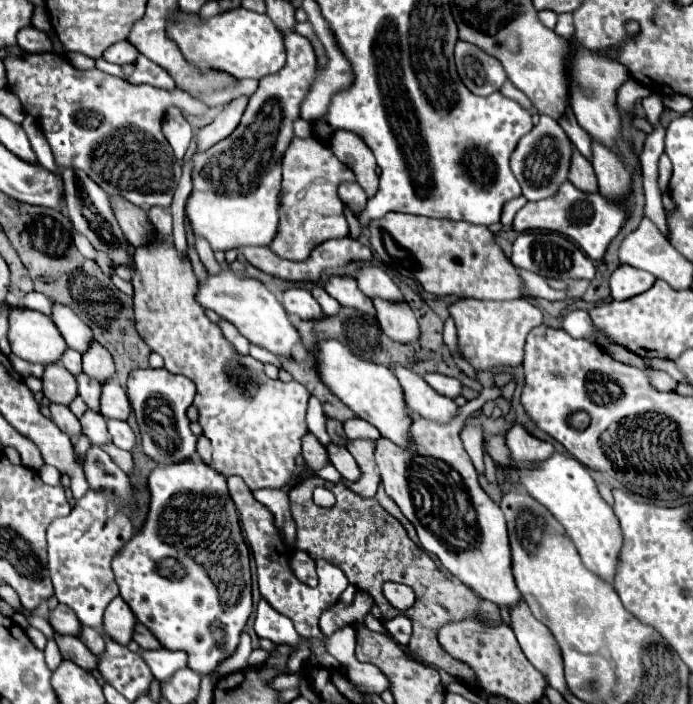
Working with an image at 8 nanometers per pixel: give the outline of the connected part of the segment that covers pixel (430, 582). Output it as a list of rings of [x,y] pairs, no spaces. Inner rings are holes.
[[[313,476],[299,482],[291,490],[289,500],[297,524],[299,550],[307,552],[311,558],[325,558],[327,562],[339,566],[353,586],[373,596],[385,620],[399,614],[407,616],[413,624],[413,636],[407,644],[407,652],[417,654],[423,662],[437,666],[437,670],[443,670],[453,678],[471,678],[471,670],[467,670],[467,666],[463,666],[461,662],[455,662],[439,646],[439,642],[435,642],[435,630],[439,630],[443,622],[451,622],[451,618],[477,616],[487,618],[487,622],[501,622],[499,608],[493,602],[479,600],[465,584],[455,582],[439,572],[435,562],[415,542],[409,540],[405,528],[395,522],[395,518],[391,518],[375,498],[361,498],[345,488],[341,482],[327,482]],[[317,486],[323,486],[335,494],[337,502],[333,508],[319,508],[313,502],[313,490]],[[383,582],[399,582],[411,586],[415,592],[415,604],[405,612],[395,610],[381,592]]]

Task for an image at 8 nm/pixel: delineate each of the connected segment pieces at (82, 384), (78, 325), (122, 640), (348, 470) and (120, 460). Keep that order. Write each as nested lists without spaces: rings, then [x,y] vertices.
[[[77,374],[75,376],[75,380],[77,380],[77,392],[79,392],[79,396],[83,398],[83,402],[91,408],[91,410],[95,410],[95,412],[99,412],[99,382],[95,380],[95,378],[91,378],[91,376],[87,376],[87,374]]]
[[[55,302],[51,308],[51,320],[59,328],[63,340],[67,342],[69,348],[73,348],[77,352],[87,350],[87,342],[91,342],[91,338],[93,338],[91,328],[69,306]]]
[[[121,596],[113,598],[111,604],[105,608],[103,614],[103,632],[105,636],[109,636],[111,640],[127,646],[133,634],[133,626],[135,626],[135,616],[129,610],[129,606],[123,602]]]
[[[329,444],[327,452],[329,452],[329,462],[339,470],[339,474],[343,474],[351,482],[359,480],[359,476],[361,476],[359,466],[357,466],[357,462],[353,460],[353,456],[349,454],[349,450],[345,446]]]
[[[103,444],[101,448],[111,456],[111,460],[113,460],[123,472],[131,472],[131,468],[133,468],[133,458],[131,458],[129,452],[119,450],[115,444]]]

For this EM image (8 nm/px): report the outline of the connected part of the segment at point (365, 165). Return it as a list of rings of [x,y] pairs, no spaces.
[[[343,130],[333,136],[329,148],[355,174],[355,182],[365,190],[367,198],[371,198],[377,192],[379,178],[375,172],[375,156],[367,148],[367,144],[361,138],[355,138],[353,134],[347,134]]]

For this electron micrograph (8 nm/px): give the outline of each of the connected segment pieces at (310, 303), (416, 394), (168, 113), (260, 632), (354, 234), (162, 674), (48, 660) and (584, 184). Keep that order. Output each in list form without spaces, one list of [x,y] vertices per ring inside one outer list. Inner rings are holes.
[[[287,288],[281,296],[281,304],[289,314],[299,316],[301,320],[315,320],[325,316],[321,306],[305,288]]]
[[[391,366],[391,372],[395,374],[403,388],[403,396],[411,416],[423,416],[437,422],[449,422],[451,418],[455,418],[457,414],[455,402],[431,390],[431,386],[427,386],[427,382],[423,382],[419,374],[411,372],[405,366]]]
[[[167,108],[165,110],[165,116],[163,116],[163,134],[165,138],[169,140],[177,160],[181,162],[189,144],[191,144],[191,138],[193,138],[193,128],[189,126],[189,122],[185,120],[185,116],[181,114],[179,108]]]
[[[261,600],[259,606],[257,606],[255,632],[261,638],[269,638],[277,646],[281,646],[281,644],[297,646],[301,642],[301,636],[295,632],[293,622],[287,620],[287,616],[273,610],[271,604],[265,602],[265,600]]]
[[[347,206],[344,207],[344,214],[345,214],[345,218],[349,224],[349,227],[350,227],[350,232],[349,232],[348,237],[353,238],[353,239],[358,239],[358,237],[362,233],[362,227],[361,227],[360,223],[355,218],[355,216],[353,216],[353,214],[349,210],[349,208],[347,208]]]
[[[159,648],[159,650],[145,650],[141,656],[159,682],[167,680],[173,672],[187,668],[187,654],[183,652],[171,652],[167,648]]]
[[[49,640],[47,642],[47,648],[45,648],[45,664],[51,668],[51,670],[55,670],[59,664],[61,664],[61,654],[59,654],[59,648],[57,648],[57,644],[53,642],[53,640]]]
[[[573,146],[573,156],[571,156],[569,180],[583,192],[597,192],[597,182],[591,170],[591,162],[585,156],[581,156],[575,146]]]

